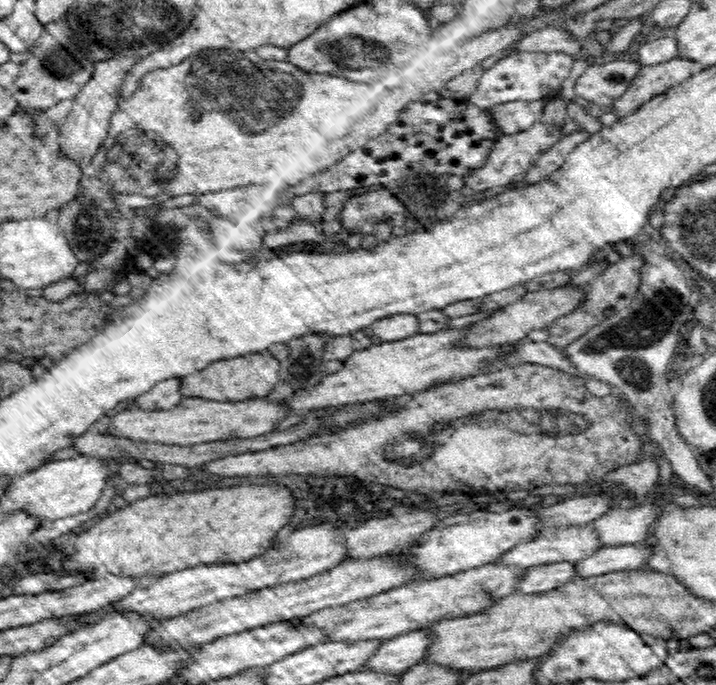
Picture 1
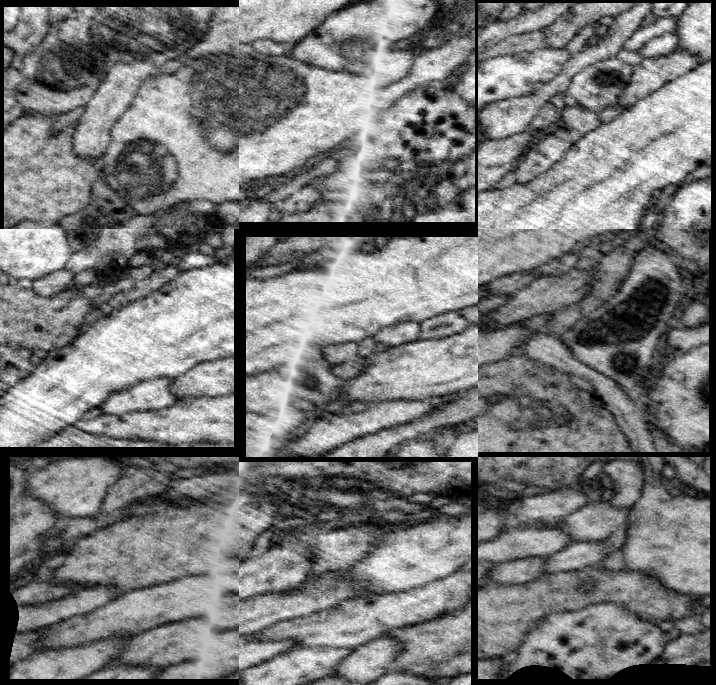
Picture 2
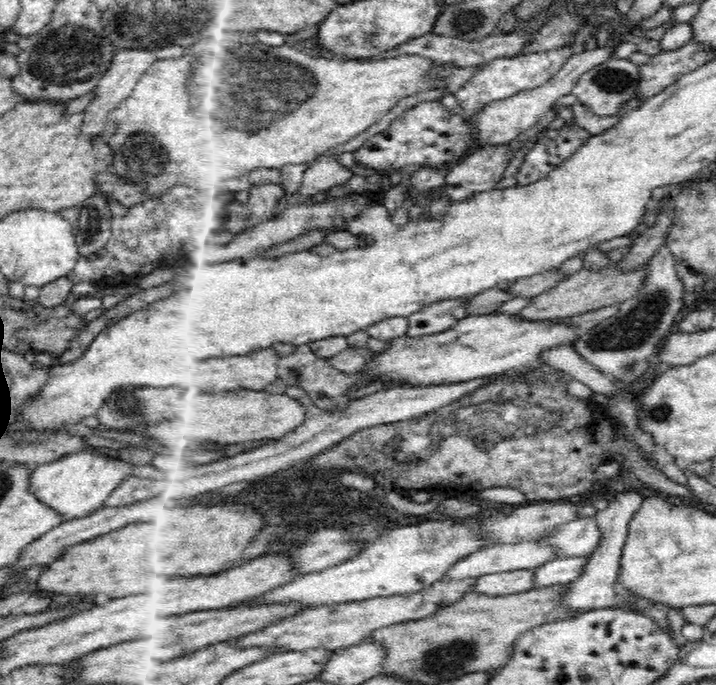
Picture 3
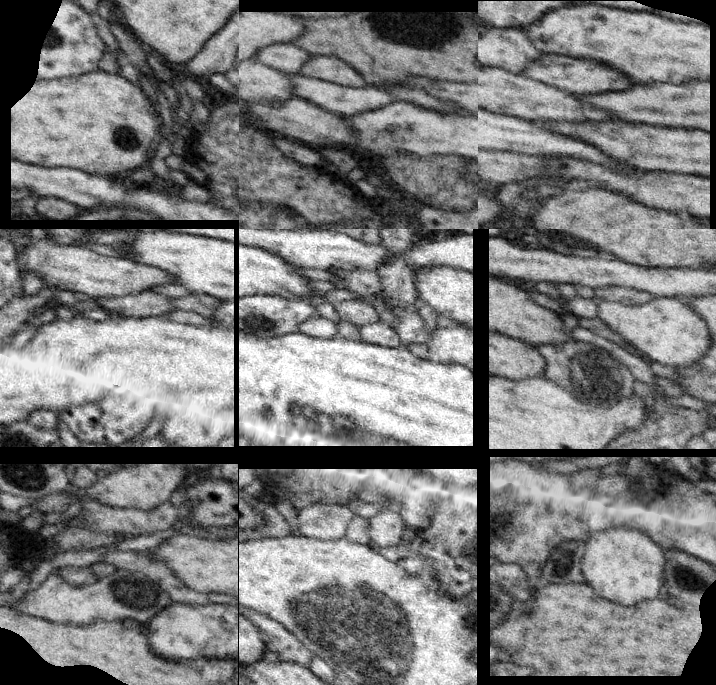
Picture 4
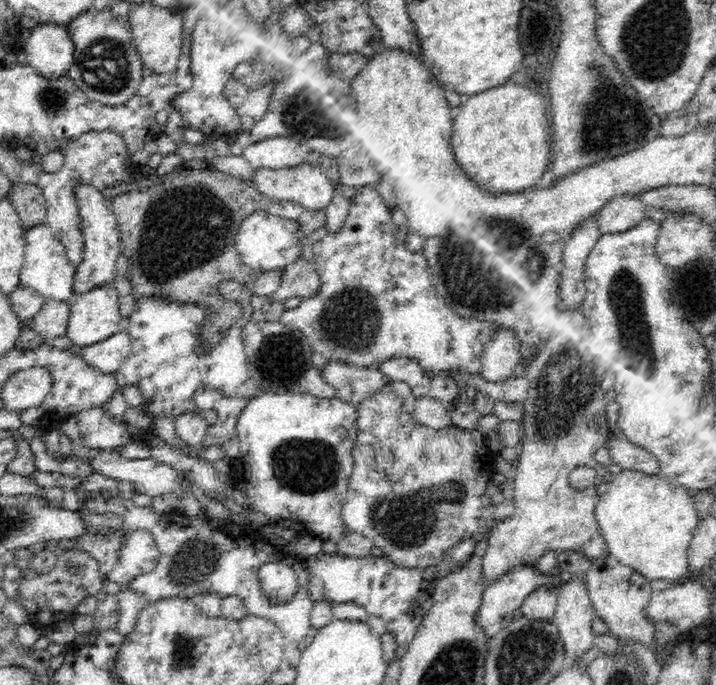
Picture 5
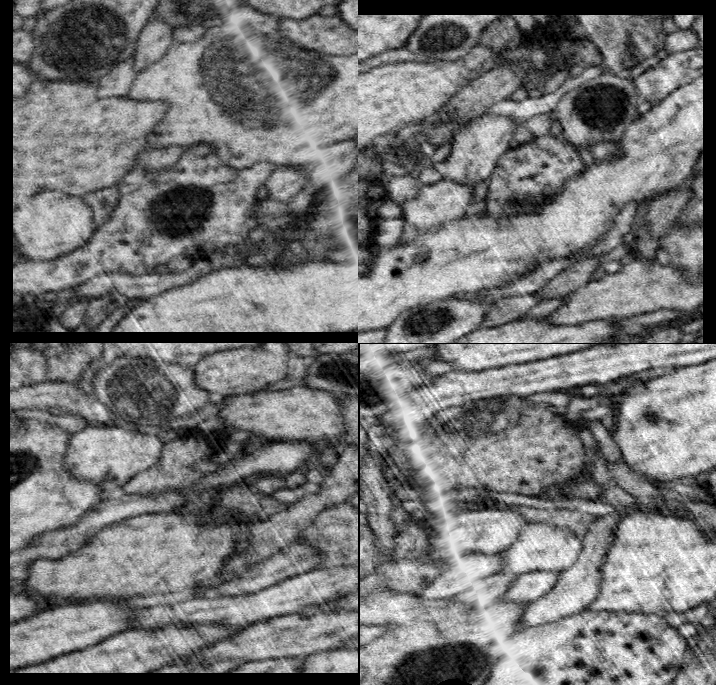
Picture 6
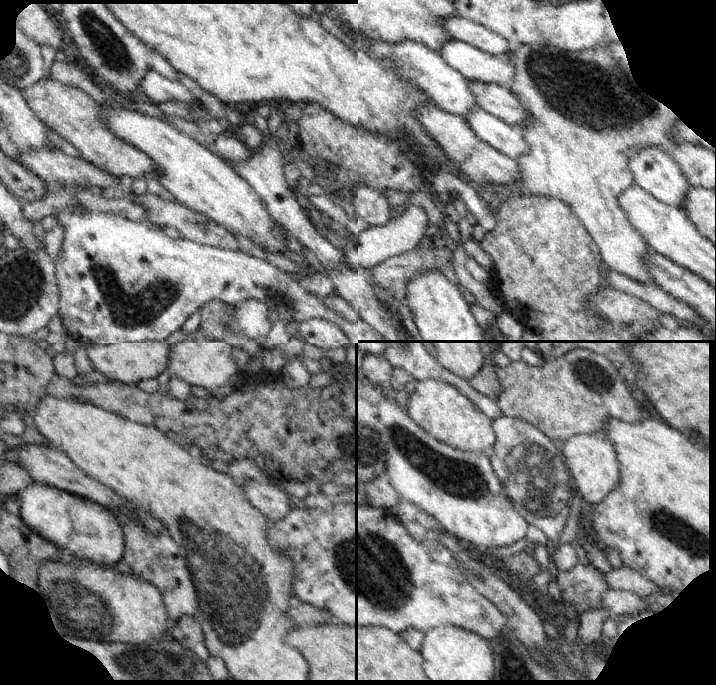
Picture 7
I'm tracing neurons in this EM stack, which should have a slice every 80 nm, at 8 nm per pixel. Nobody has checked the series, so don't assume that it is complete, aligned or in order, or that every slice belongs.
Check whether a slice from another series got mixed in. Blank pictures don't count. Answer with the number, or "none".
5

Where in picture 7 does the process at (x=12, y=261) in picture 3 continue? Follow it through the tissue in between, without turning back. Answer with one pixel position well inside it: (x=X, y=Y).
(x=460, y=661)

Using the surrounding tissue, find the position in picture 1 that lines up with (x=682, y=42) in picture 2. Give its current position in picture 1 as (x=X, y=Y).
(x=689, y=43)

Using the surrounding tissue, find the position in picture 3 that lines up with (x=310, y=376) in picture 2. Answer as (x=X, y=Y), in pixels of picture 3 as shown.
(x=303, y=370)

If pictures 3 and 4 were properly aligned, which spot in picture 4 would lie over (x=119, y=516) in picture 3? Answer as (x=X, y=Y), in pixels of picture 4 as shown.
(x=652, y=280)

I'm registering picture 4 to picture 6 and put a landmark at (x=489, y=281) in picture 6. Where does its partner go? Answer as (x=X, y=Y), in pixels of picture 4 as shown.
(x=185, y=335)

